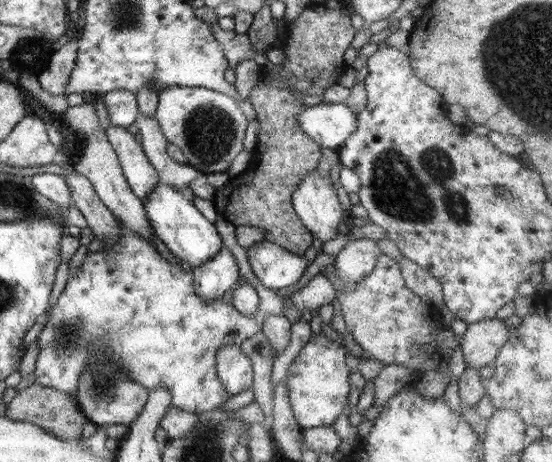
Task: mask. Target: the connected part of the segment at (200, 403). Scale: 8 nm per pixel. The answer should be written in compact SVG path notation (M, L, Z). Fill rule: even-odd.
M218 214L215 227L223 245L234 254L240 277L246 278L258 293L256 314L244 316L222 298L205 301L195 291L192 266L184 261L172 264L141 234L122 228L119 245L84 257L80 270L69 277L58 302L49 310L36 340L39 352L33 372L35 382L72 395L80 373L103 352L140 386L149 391L157 386L167 388L173 407L192 414L220 411L222 402L230 396L217 375L218 349L227 344L240 346L243 340L260 332L265 316L284 315L284 299L291 298L301 312L304 308L312 312L331 304L335 288L326 275L318 274L291 296L278 295L254 276L246 248L237 242L236 226Z

